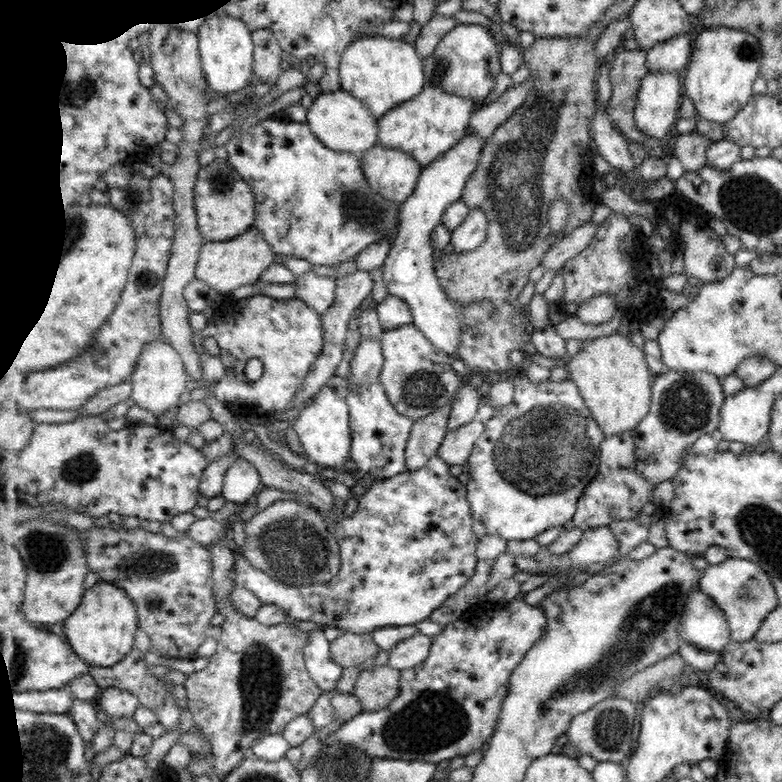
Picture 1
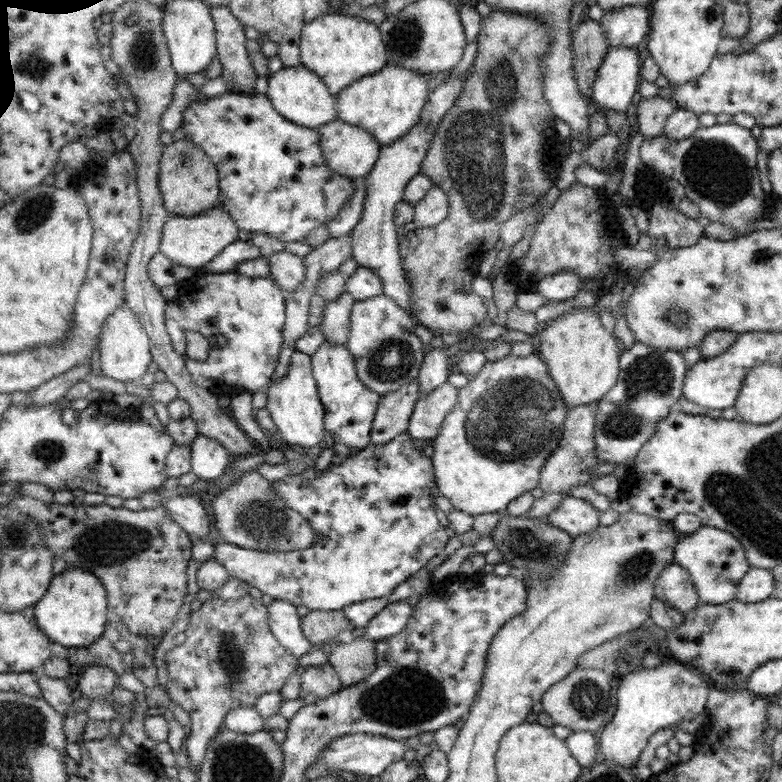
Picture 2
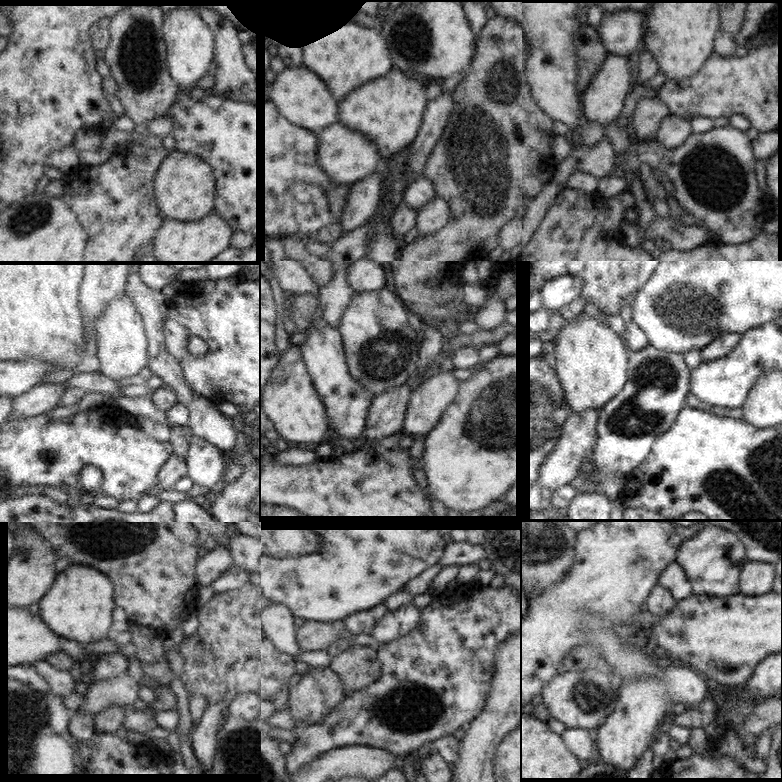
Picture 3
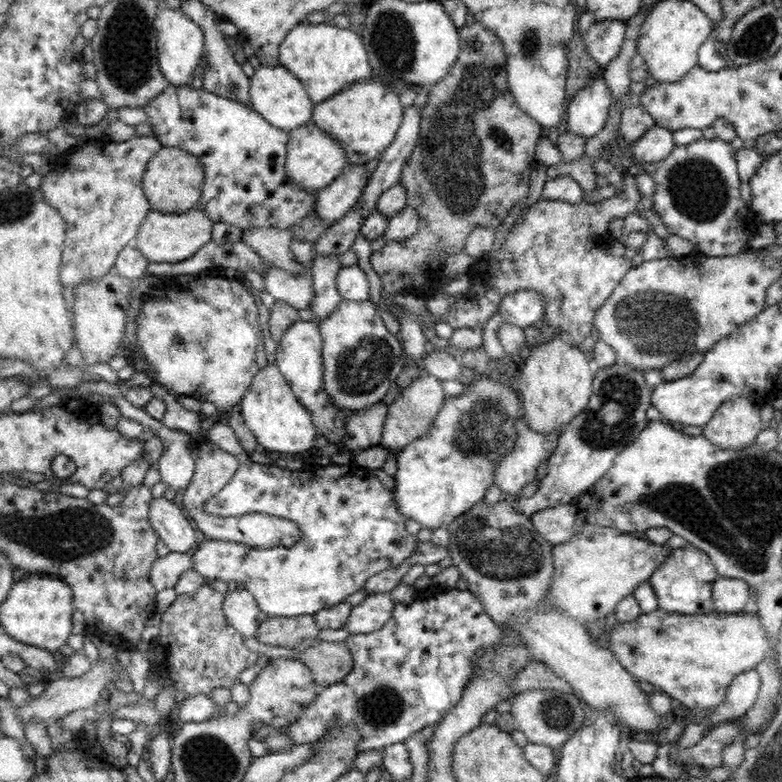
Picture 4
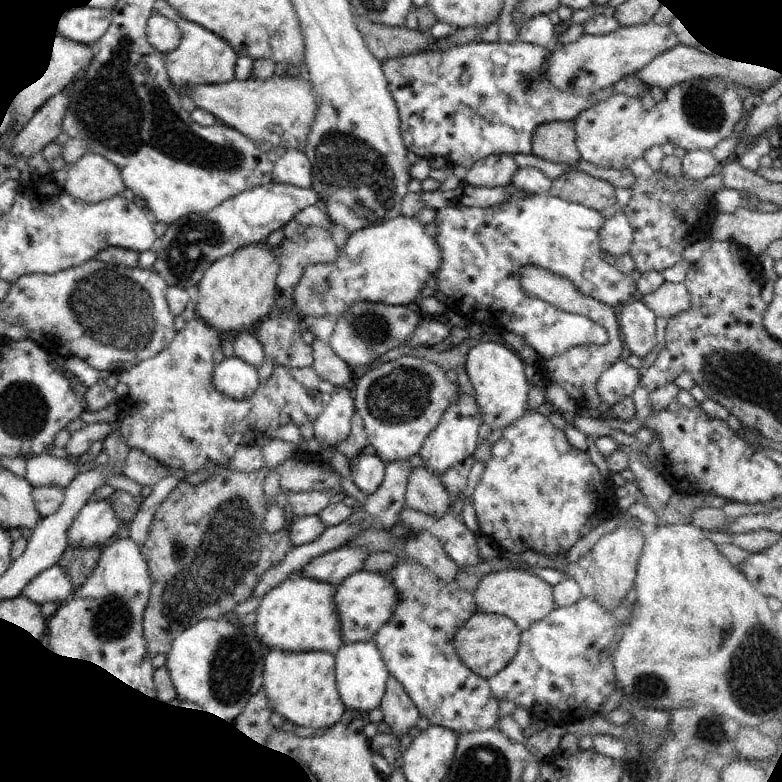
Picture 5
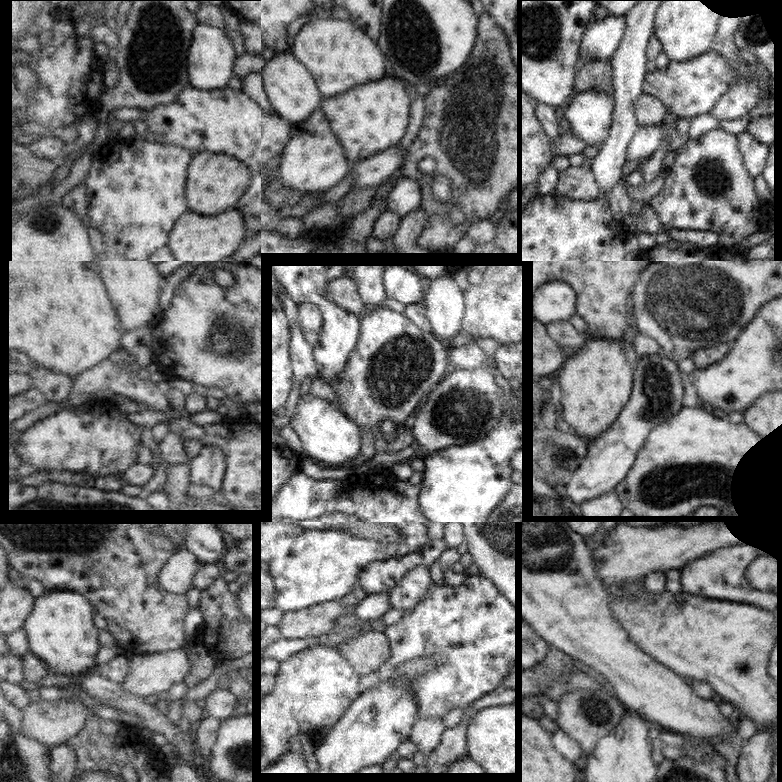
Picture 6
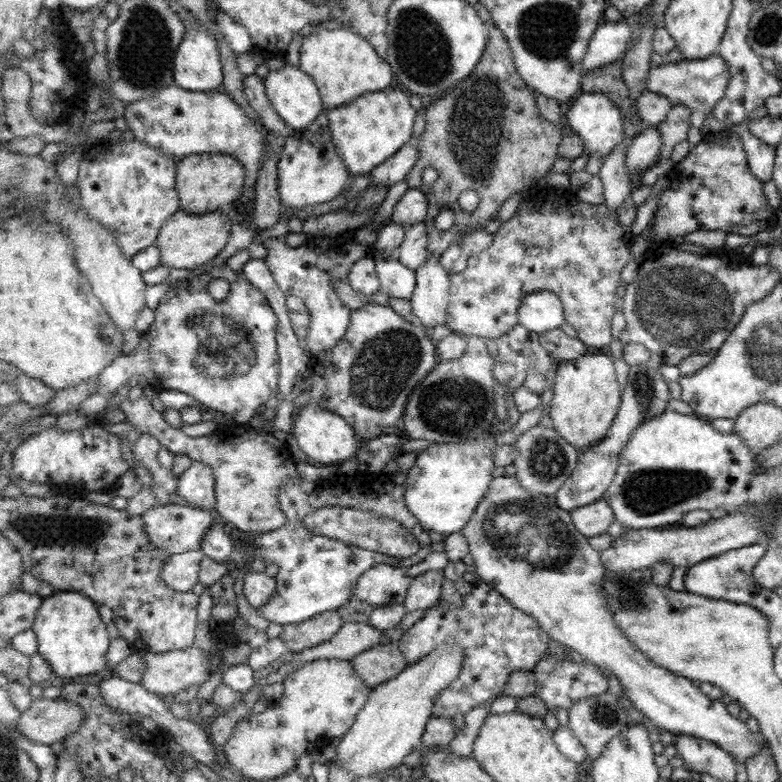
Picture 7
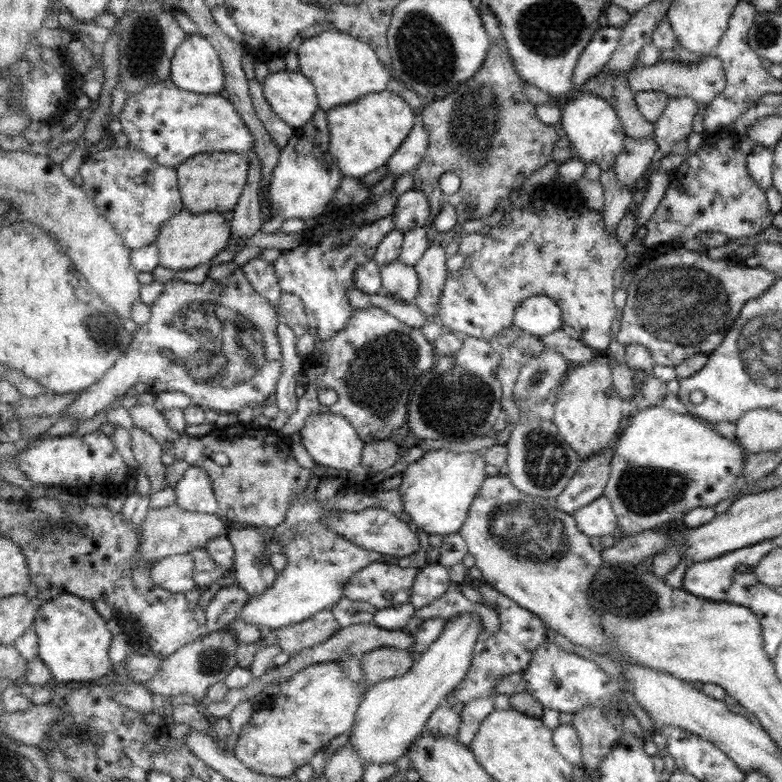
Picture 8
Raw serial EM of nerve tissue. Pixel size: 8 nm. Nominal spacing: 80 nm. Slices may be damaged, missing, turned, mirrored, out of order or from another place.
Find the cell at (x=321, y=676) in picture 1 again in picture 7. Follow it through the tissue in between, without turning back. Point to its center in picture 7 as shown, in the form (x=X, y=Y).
(x=258, y=589)

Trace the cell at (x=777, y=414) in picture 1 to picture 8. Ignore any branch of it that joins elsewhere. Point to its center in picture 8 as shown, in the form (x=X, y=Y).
(x=762, y=431)

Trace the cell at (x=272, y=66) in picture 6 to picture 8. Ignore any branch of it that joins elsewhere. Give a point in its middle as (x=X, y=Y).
(x=292, y=95)

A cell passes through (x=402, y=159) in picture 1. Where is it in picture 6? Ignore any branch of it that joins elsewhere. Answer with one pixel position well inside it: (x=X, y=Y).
(x=316, y=161)

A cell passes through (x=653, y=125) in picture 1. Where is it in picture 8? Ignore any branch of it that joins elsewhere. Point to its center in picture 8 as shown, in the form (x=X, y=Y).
(x=595, y=128)

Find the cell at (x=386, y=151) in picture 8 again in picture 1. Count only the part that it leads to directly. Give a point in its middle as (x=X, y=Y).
(x=427, y=128)

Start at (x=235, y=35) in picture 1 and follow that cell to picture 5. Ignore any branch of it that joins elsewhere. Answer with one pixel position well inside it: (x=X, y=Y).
(x=425, y=761)

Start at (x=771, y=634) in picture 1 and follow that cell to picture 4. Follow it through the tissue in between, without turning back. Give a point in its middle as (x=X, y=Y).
(x=731, y=596)

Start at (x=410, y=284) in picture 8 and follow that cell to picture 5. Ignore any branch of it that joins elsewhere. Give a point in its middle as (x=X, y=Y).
(x=367, y=471)

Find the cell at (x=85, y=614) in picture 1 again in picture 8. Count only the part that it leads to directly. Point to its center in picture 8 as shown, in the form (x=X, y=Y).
(x=75, y=642)

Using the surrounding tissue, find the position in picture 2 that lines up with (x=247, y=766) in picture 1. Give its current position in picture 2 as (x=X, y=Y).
(x=222, y=742)

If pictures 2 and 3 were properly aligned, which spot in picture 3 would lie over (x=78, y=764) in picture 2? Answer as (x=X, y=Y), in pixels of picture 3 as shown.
(x=85, y=755)

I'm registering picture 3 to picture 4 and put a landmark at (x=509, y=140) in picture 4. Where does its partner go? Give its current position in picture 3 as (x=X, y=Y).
(x=524, y=135)

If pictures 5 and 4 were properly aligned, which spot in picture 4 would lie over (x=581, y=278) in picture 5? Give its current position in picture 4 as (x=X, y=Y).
(x=250, y=550)

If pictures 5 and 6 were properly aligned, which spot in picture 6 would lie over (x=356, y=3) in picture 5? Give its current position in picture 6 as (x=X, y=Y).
(x=603, y=692)

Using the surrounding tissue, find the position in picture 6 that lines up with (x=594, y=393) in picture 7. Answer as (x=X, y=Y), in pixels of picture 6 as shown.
(x=605, y=387)

